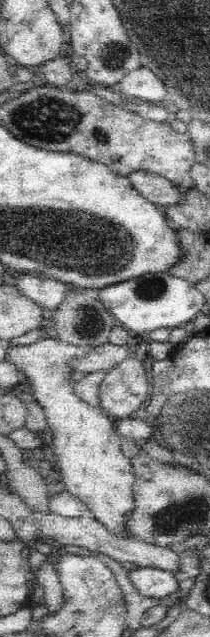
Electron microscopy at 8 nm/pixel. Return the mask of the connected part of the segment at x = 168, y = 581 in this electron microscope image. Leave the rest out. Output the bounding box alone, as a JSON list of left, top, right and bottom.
[128,567,179,599]

